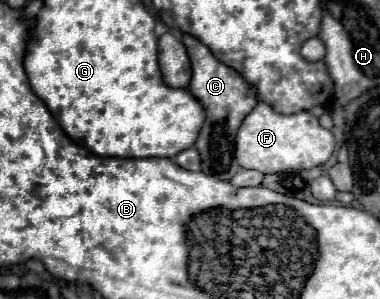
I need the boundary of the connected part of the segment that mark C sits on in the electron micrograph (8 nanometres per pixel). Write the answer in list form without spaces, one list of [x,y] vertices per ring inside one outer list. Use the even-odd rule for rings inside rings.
[[[183,35],[183,43],[187,47],[191,67],[193,67],[193,79],[189,83],[189,93],[205,107],[205,115],[207,115],[207,119],[201,127],[199,139],[195,141],[195,147],[201,155],[201,167],[205,173],[209,173],[213,177],[231,179],[237,173],[237,171],[233,171],[235,135],[237,135],[237,129],[239,129],[243,117],[257,105],[255,89],[251,85],[247,85],[243,81],[243,77],[239,77],[239,73],[235,73],[231,67],[217,61],[199,39],[195,39],[191,35]]]

